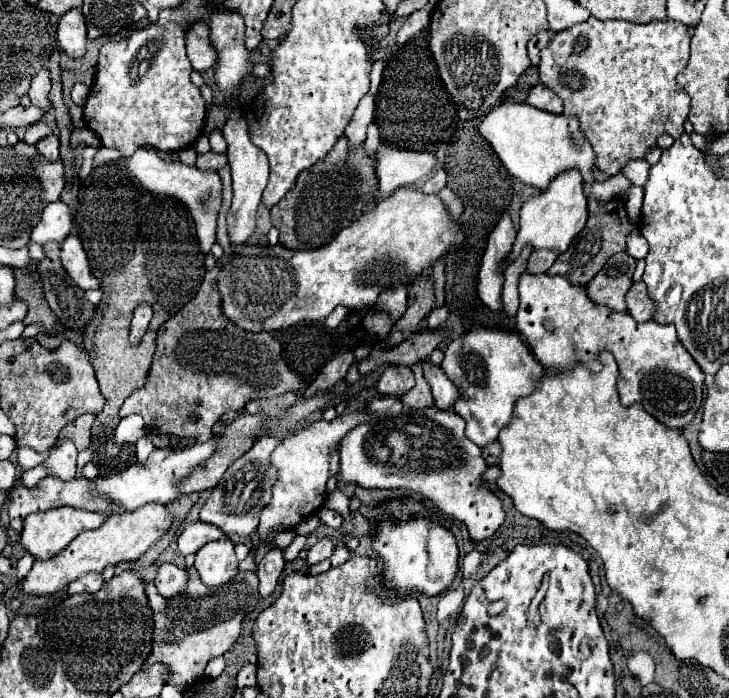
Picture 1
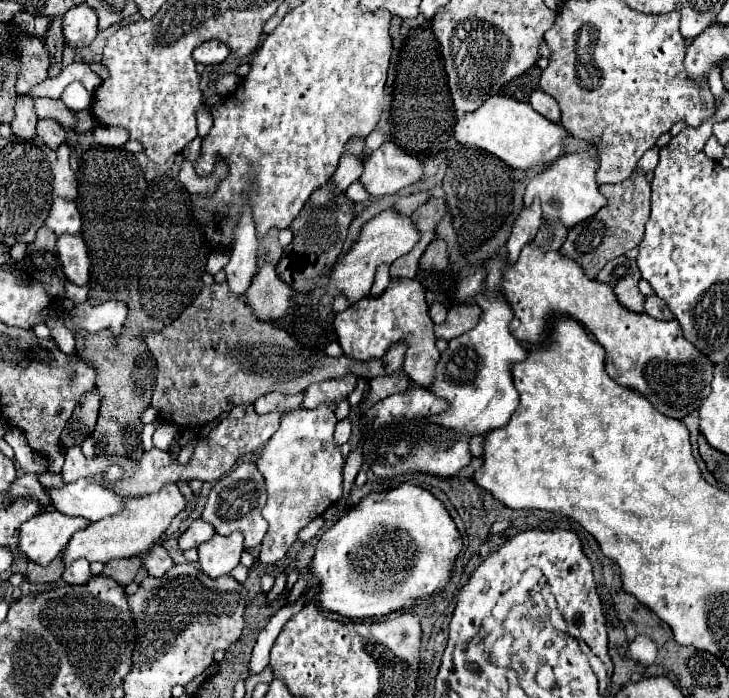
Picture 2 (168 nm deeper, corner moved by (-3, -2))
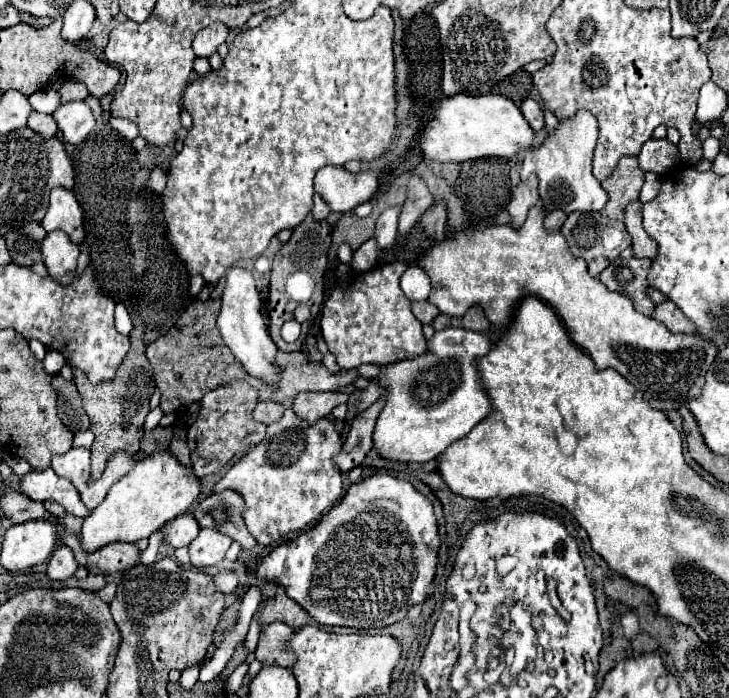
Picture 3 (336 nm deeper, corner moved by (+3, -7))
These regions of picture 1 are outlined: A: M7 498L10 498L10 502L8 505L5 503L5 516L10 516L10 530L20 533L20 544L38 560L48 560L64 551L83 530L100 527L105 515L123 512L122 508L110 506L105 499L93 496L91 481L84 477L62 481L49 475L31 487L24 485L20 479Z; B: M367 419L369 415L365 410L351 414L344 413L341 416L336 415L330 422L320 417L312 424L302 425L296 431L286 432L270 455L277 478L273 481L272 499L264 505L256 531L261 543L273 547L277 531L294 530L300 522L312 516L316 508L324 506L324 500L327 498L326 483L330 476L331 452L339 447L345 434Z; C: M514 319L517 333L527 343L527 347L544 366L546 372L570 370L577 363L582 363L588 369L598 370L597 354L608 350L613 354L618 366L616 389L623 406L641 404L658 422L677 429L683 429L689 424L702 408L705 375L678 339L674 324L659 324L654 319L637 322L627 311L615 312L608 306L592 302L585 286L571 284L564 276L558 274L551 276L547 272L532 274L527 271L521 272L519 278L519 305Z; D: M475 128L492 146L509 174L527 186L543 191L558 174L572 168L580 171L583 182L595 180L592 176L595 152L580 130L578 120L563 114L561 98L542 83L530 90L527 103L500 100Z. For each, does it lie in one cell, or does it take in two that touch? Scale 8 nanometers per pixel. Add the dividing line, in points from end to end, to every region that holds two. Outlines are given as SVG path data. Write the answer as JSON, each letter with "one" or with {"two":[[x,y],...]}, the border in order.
{"A":{"two":[[104,515],[100,511],[75,506],[55,507],[26,515],[22,520],[20,533]]},"B":"one","C":"one","D":{"two":[[526,103],[551,113],[562,113]]}}

